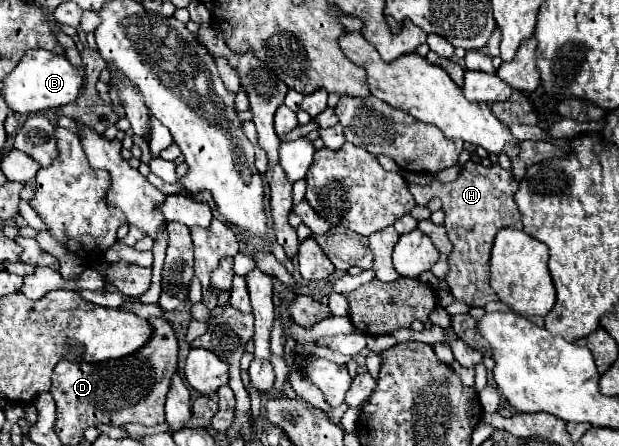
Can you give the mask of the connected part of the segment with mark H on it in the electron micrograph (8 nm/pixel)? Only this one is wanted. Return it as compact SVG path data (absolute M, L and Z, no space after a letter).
M468 161L462 167L458 179L452 183L440 183L434 179L428 185L408 183L408 189L414 195L416 205L428 205L428 201L434 199L434 195L442 199L442 211L446 213L444 227L446 227L448 239L454 245L448 259L450 271L446 275L446 281L452 289L454 299L470 307L484 307L490 301L498 301L498 295L494 293L488 281L490 249L500 229L504 227L522 229L522 215L518 211L518 205L514 203L518 181L512 175L512 171L506 171L500 165L486 167L482 163Z

